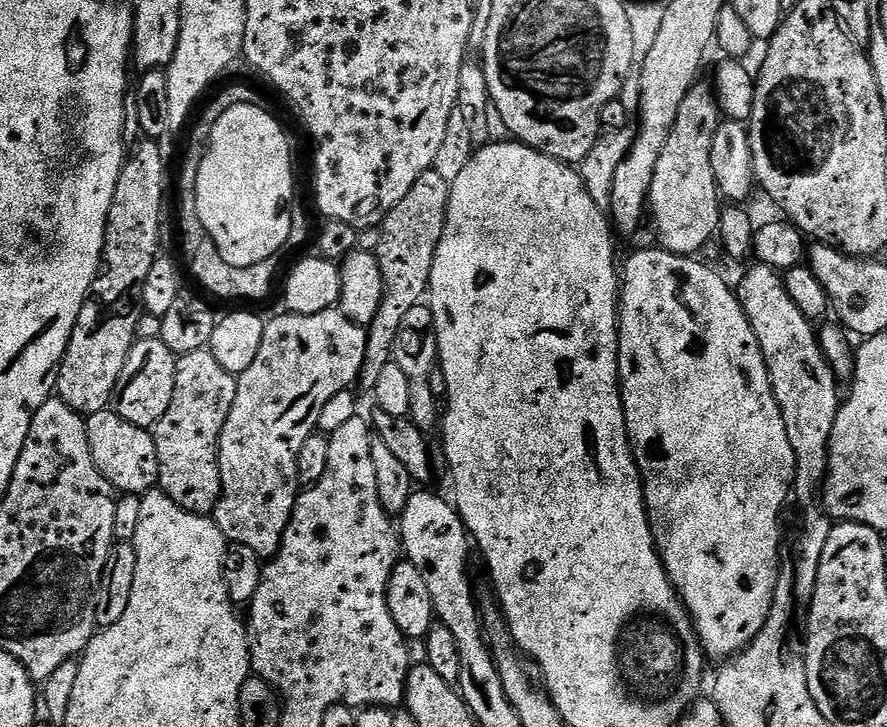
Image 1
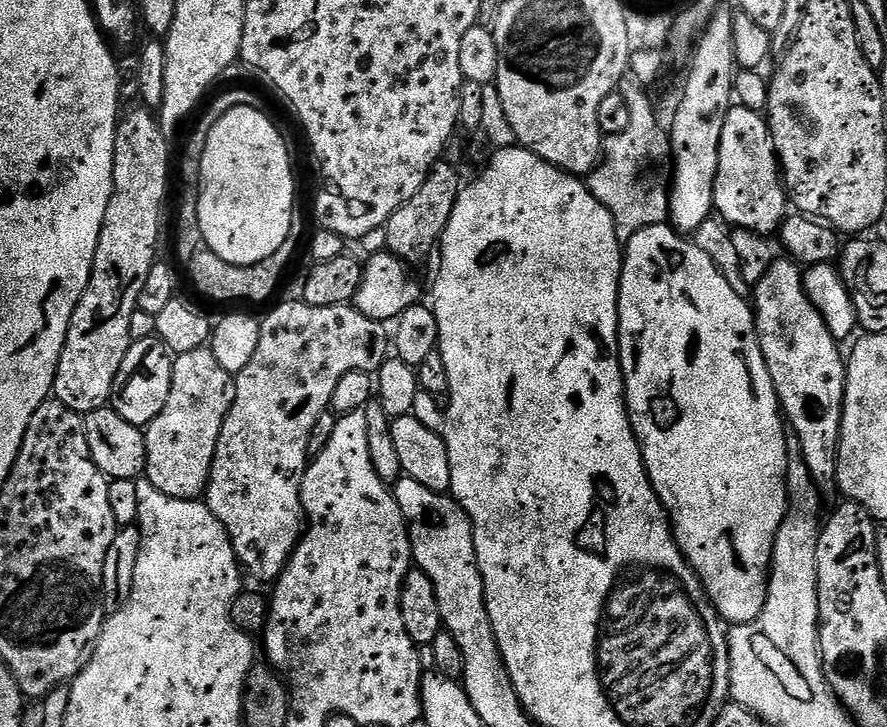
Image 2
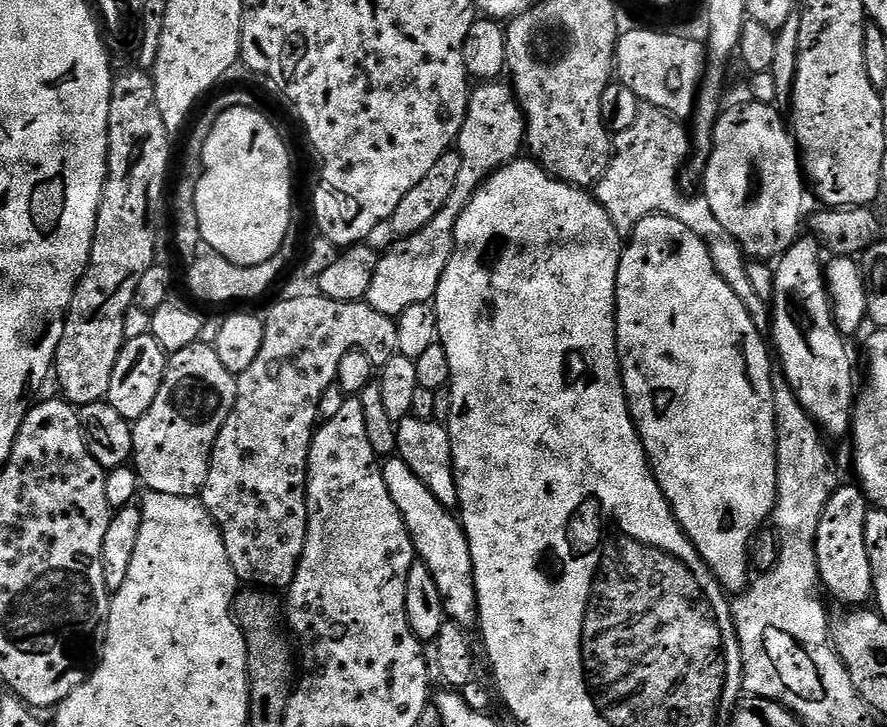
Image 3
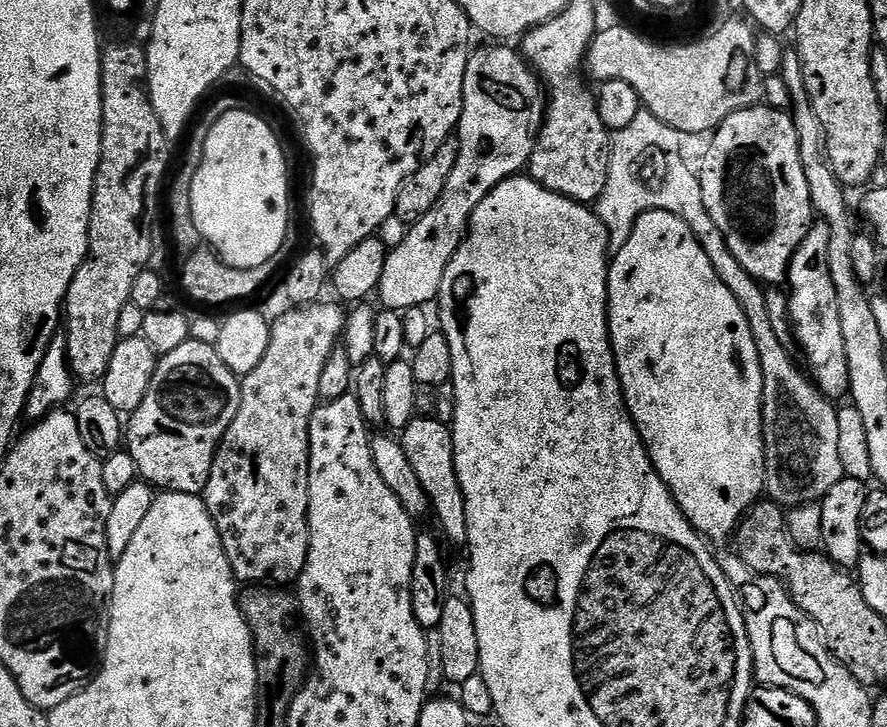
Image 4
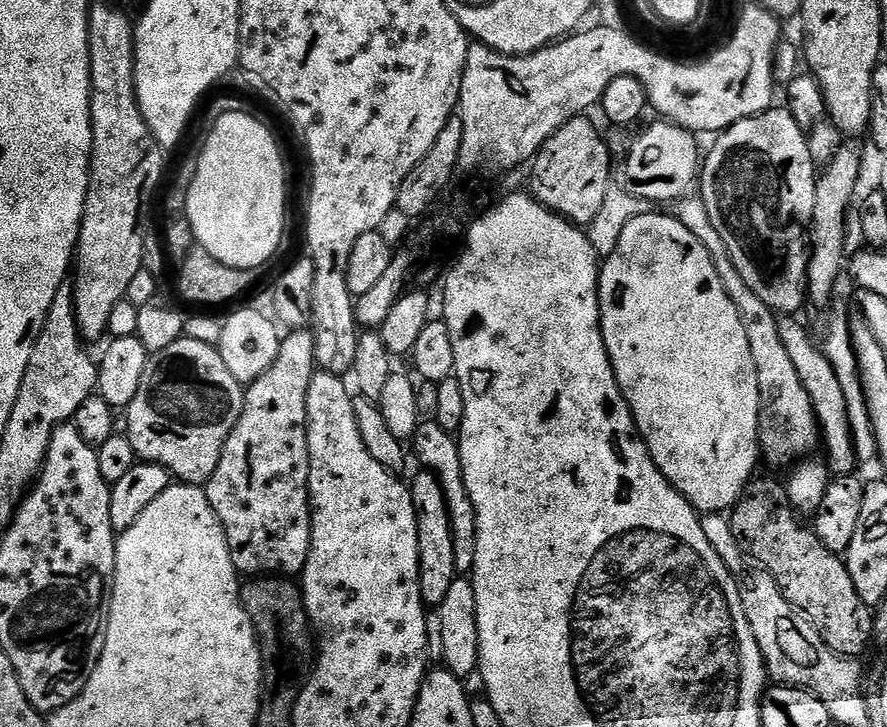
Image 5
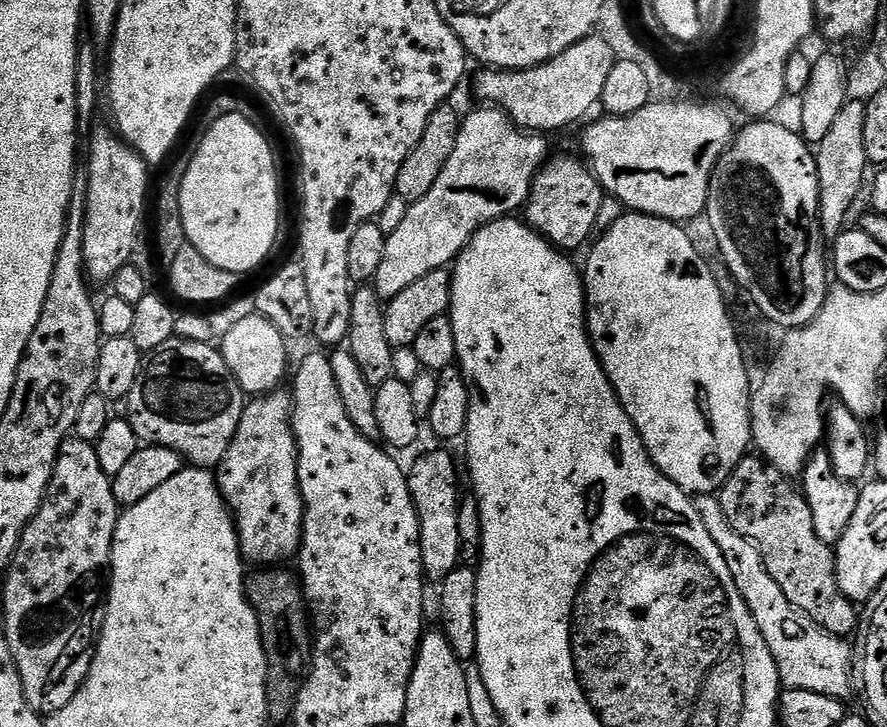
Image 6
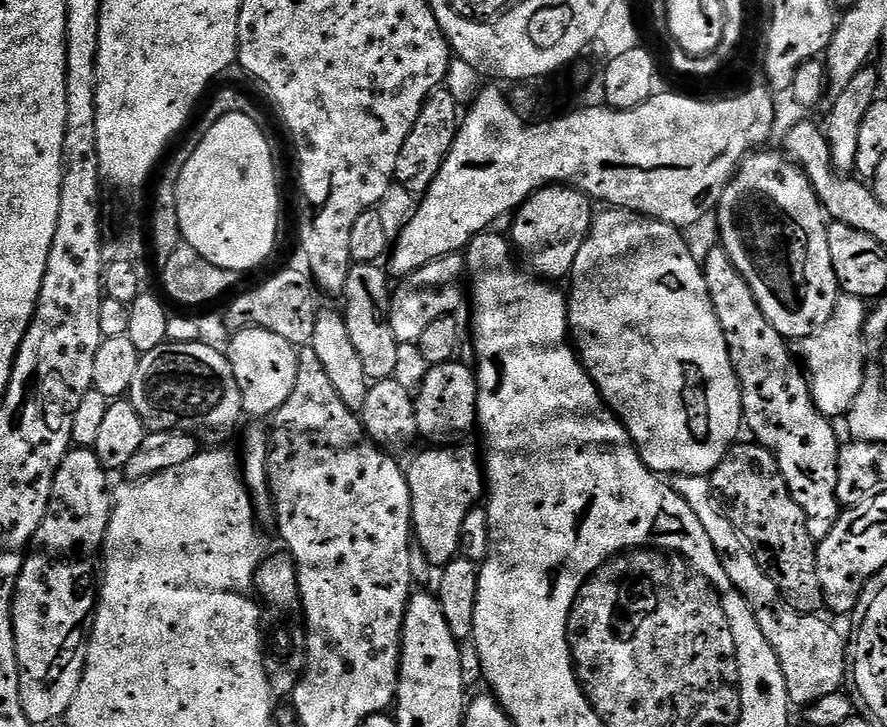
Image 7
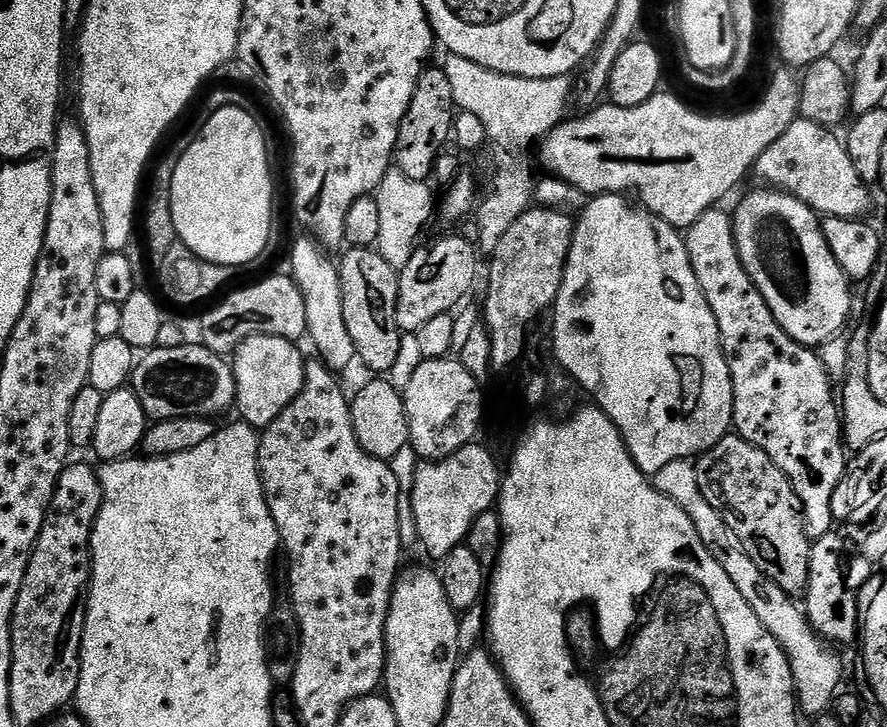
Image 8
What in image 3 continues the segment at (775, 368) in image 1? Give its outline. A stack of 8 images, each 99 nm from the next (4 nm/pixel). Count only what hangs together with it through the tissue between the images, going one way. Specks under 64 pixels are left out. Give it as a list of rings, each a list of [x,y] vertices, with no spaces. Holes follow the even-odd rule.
[[[804,234],[775,261],[774,292],[770,303],[770,342],[778,359],[779,371],[794,390],[798,402],[802,402],[806,414],[814,418],[825,437],[835,441],[849,435],[858,384],[856,388],[848,344],[836,325],[838,316],[832,311],[820,252],[820,242]]]

